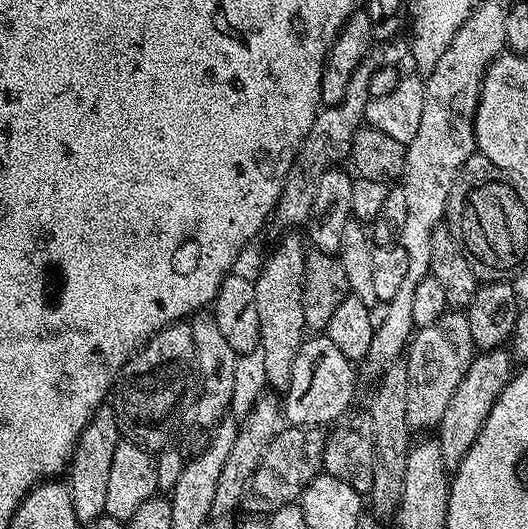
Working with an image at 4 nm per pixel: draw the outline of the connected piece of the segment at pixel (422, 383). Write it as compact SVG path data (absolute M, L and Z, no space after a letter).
M448 310L433 325L418 328L411 336L411 342L405 352L407 368L407 396L409 409L405 409L405 417L409 421L412 432L427 431L438 428L441 417L445 417L445 408L453 393L457 393L457 385L461 385L461 377L469 373L469 365L474 361L477 348L473 341L473 333L469 333L469 321L466 314L458 310Z

